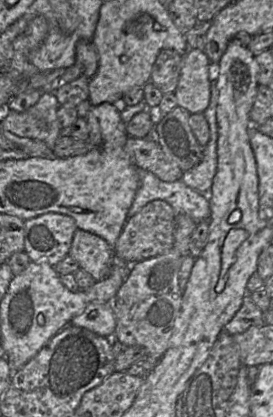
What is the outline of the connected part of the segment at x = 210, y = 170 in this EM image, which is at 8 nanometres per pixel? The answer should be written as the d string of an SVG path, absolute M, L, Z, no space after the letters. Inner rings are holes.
M216 80L210 81L210 100L205 109L204 116L207 119L210 128L210 139L204 146L204 154L201 162L193 168L185 171L181 177L185 185L191 187L199 193L211 190L213 179L217 170L217 120L216 108L218 101L218 91L216 88Z

